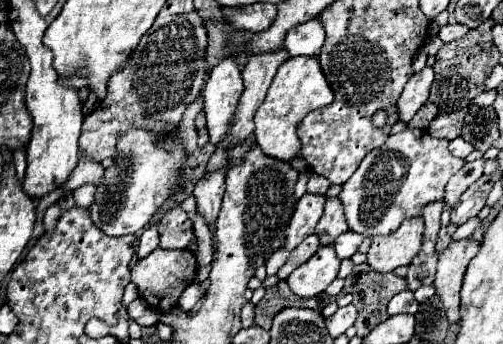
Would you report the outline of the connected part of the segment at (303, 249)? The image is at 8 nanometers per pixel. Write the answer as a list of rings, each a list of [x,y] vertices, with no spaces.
[[[313,233],[313,235],[309,235],[307,239],[303,239],[293,251],[291,251],[291,255],[289,255],[289,259],[287,259],[287,263],[283,265],[283,273],[277,273],[277,277],[279,279],[287,279],[289,277],[289,273],[295,269],[295,267],[299,267],[301,263],[305,263],[311,255],[315,255],[315,251],[319,249],[319,237]]]

